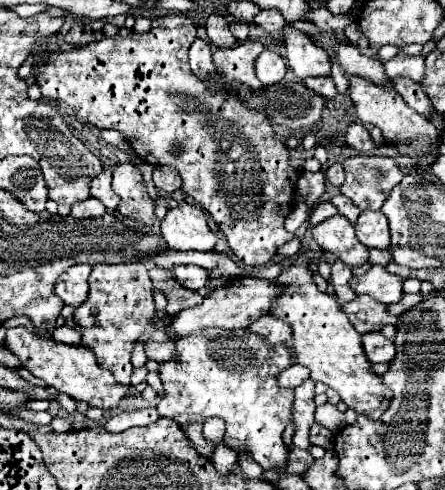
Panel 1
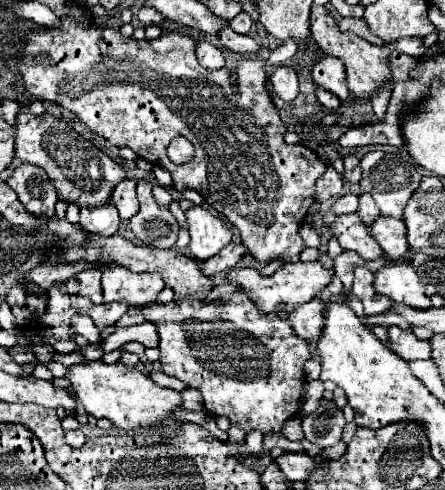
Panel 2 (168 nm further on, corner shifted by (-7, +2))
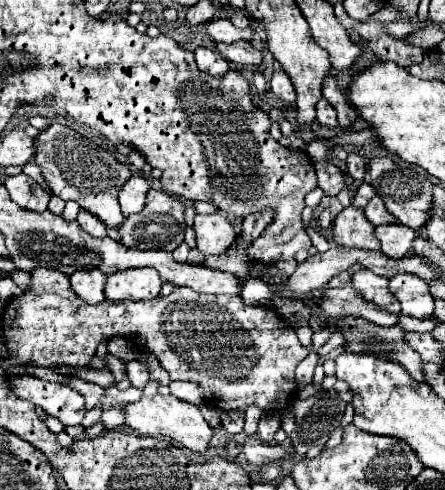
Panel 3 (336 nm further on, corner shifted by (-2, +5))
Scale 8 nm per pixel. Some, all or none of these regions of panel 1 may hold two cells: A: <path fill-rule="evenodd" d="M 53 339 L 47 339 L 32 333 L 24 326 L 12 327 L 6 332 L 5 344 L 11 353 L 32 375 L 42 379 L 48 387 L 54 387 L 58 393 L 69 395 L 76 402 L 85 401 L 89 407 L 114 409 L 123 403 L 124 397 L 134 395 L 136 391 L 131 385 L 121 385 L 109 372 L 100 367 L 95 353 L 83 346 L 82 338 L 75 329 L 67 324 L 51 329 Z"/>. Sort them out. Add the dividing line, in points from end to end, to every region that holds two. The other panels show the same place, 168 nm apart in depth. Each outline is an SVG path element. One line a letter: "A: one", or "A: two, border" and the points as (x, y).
A: two, border (52, 339), (66, 344), (82, 346)

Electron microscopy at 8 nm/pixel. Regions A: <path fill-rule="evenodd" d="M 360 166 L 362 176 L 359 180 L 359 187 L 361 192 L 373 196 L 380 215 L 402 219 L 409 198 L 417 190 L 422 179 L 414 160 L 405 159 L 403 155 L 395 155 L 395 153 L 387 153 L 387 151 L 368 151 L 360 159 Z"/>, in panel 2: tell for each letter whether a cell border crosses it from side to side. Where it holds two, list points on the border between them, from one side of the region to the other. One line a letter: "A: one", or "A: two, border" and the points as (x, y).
A: one

